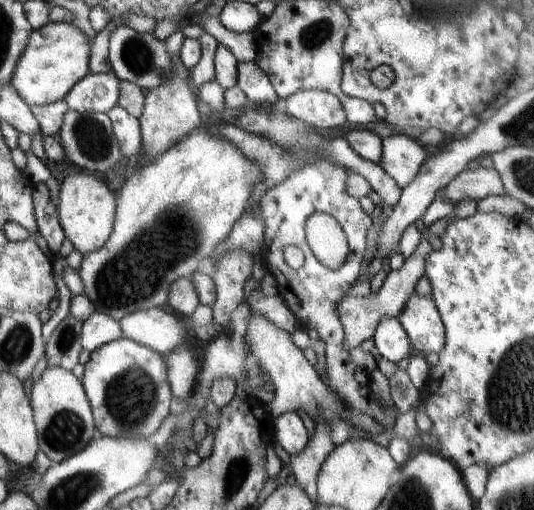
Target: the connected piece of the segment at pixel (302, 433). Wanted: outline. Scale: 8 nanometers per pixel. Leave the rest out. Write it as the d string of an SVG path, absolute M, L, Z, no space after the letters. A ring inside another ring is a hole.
M284 412L274 419L274 443L290 456L297 456L308 443L308 432L296 412Z

